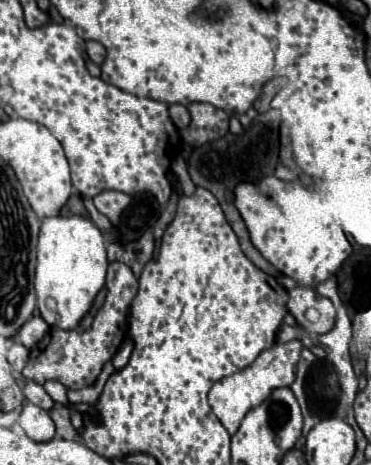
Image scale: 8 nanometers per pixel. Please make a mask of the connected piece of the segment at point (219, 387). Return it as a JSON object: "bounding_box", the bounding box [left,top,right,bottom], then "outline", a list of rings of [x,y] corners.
{"bounding_box":[208,341,302,433],"outline":[[[290,341],[290,343],[274,345],[272,349],[262,351],[260,357],[250,367],[214,383],[214,387],[210,389],[210,395],[208,395],[210,407],[212,407],[214,415],[220,419],[220,423],[226,427],[228,433],[236,433],[244,415],[252,407],[264,403],[272,395],[274,389],[290,387],[294,383],[300,353],[302,353],[302,341]]]}

